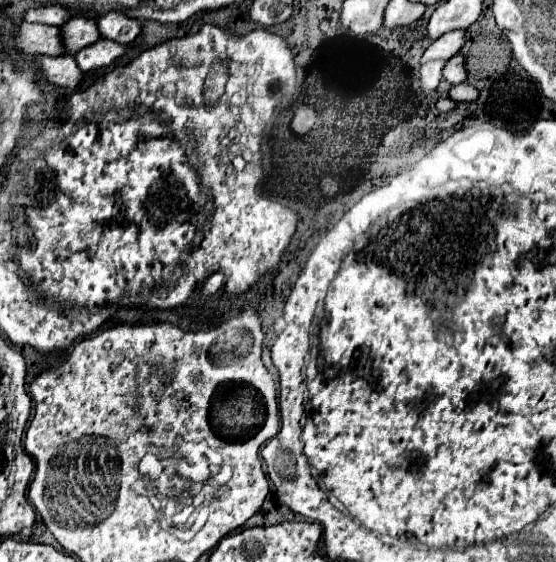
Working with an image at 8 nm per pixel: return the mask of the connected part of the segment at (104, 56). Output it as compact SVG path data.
M100 38L90 46L84 46L82 50L78 50L74 54L74 60L78 64L78 68L82 72L94 70L94 68L102 68L102 66L110 66L112 62L116 62L122 54L126 52L126 48L114 40L106 40Z

